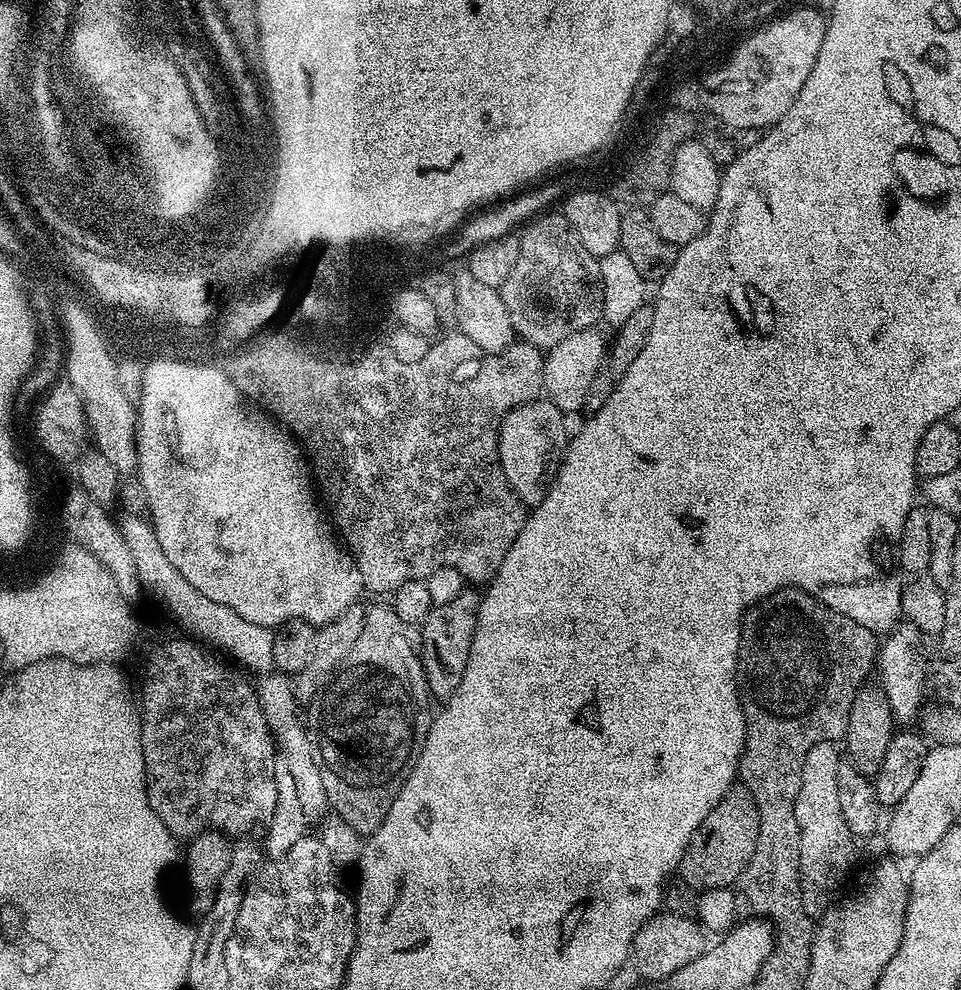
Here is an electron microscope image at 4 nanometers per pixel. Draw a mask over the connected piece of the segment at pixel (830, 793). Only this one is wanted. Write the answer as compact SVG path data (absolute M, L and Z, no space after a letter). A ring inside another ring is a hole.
M832 742L815 744L810 754L806 754L806 762L802 766L802 786L798 790L796 799L796 817L800 831L800 871L804 880L814 882L825 890L833 890L832 888L838 887L843 882L844 875L852 864L852 843L854 843L853 834L847 828L839 802L838 768L842 756L836 753L836 747L837 745Z

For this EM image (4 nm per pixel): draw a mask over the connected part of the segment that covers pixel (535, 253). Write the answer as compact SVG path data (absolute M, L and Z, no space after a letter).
M563 214L548 215L537 215L519 233L518 262L514 262L514 270L510 270L510 278L506 278L506 282L498 288L502 302L506 304L506 314L510 314L513 333L523 343L532 344L541 350L554 347L558 342L562 342L562 338L570 338L570 334L578 330L593 327L597 323L595 320L599 321L604 315L599 259L592 256L590 250L582 246L582 242L578 242L578 234L574 234L570 222Z

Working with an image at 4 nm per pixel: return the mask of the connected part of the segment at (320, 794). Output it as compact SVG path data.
M264 674L259 680L255 685L256 697L260 700L268 729L272 731L272 738L276 742L279 755L290 766L294 787L298 789L298 802L302 805L302 814L313 822L322 810L329 810L328 799L326 790L322 787L322 774L318 774L318 762L314 762L314 754L310 750L308 729L301 713L300 716L296 713L298 701L293 681L284 674Z

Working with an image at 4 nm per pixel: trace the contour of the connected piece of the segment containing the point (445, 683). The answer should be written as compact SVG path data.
M468 586L465 587L462 594L458 594L458 598L452 599L451 602L446 602L445 604L435 605L432 609L432 613L424 619L422 625L422 631L424 631L424 637L421 635L418 640L418 647L420 649L420 655L424 661L424 673L426 674L426 682L428 683L428 691L437 701L443 702L451 696L452 691L458 686L458 682L462 682L462 674L466 674L466 662L470 658L470 646L472 645L472 639L474 638L474 630L476 629L476 619L480 613L480 601L482 599L481 593L478 591L475 592L475 587Z

